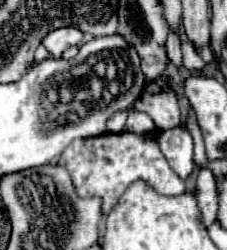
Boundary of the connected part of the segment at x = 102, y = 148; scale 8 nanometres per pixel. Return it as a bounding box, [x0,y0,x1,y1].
[59,132,185,214]

